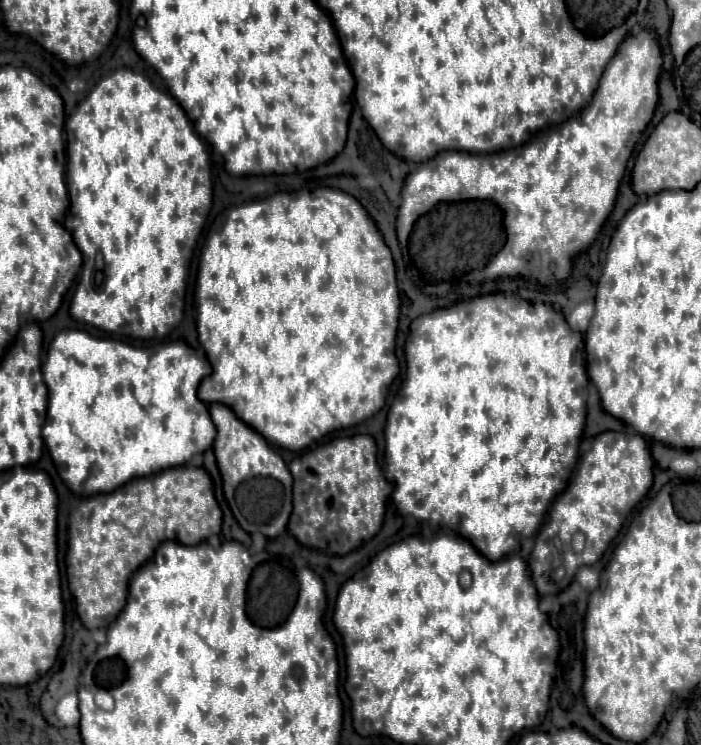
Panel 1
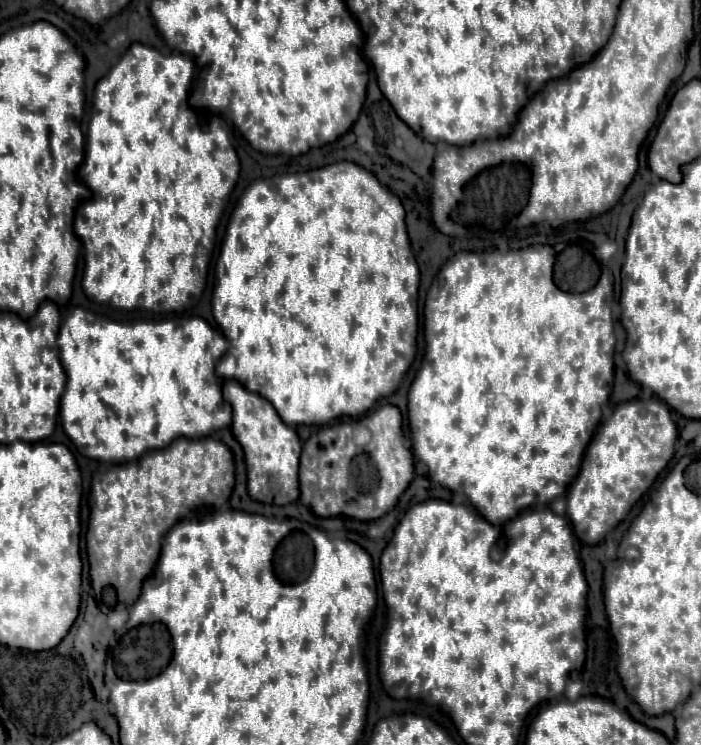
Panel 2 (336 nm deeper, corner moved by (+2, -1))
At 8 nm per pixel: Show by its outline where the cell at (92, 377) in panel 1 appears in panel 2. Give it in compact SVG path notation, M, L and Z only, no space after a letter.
M75 309L59 331L59 353L67 373L61 419L73 445L91 459L123 463L155 447L167 447L175 437L199 439L227 427L231 405L223 399L221 381L215 375L215 357L225 353L225 343L219 347L217 339L219 333L201 317L129 321L127 311L109 309L107 315Z

